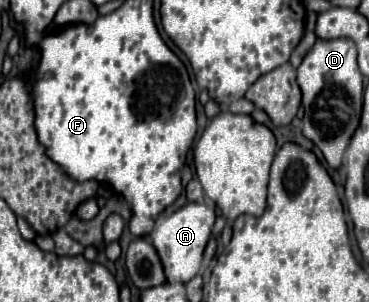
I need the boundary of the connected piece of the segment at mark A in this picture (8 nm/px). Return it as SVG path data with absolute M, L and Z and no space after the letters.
M188 202L174 214L170 214L164 222L160 222L156 226L156 230L150 234L150 242L158 250L158 256L162 258L162 266L166 270L168 282L186 284L188 280L192 280L198 274L198 268L202 262L202 252L210 238L214 218L216 218L216 214L210 206Z

